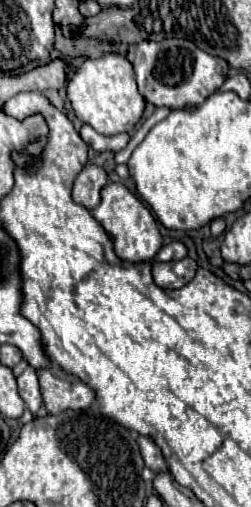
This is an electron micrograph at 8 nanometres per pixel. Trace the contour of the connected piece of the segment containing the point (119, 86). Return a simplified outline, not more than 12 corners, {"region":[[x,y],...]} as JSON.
{"region":[[123,54],[73,68],[67,98],[99,134],[131,132],[145,100]]}

